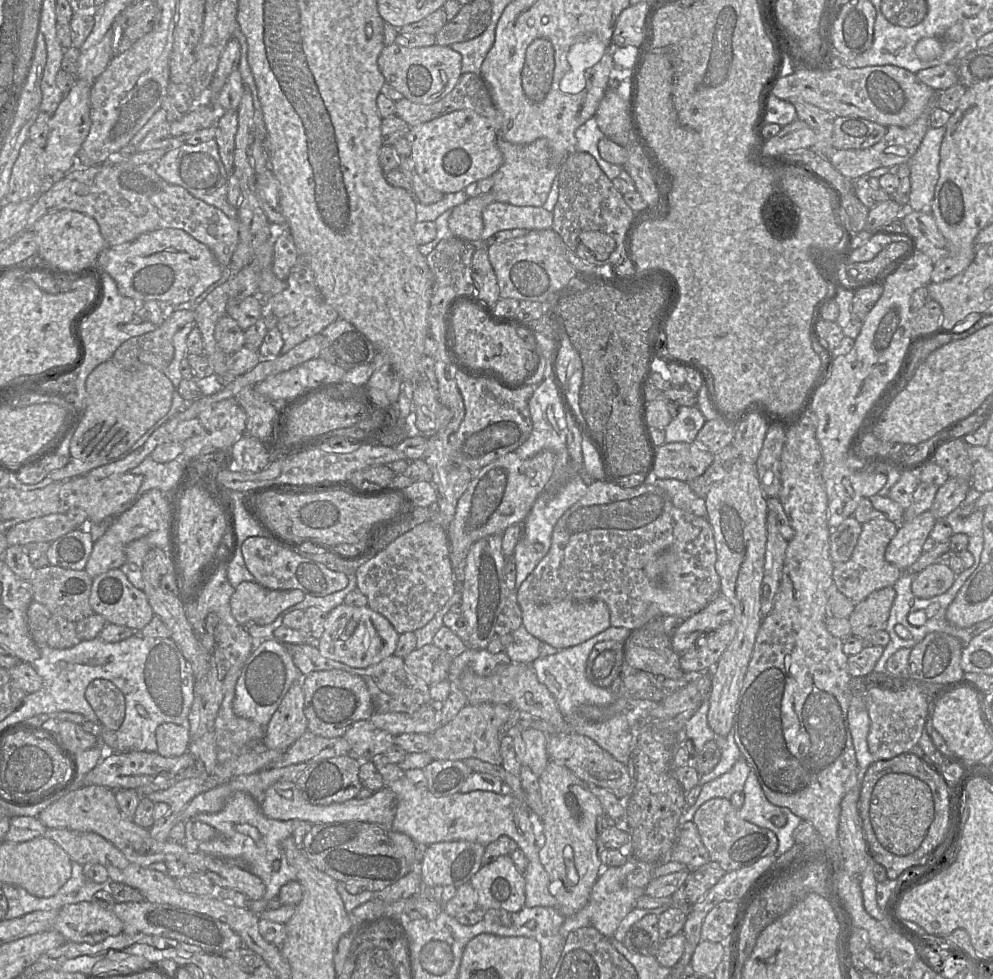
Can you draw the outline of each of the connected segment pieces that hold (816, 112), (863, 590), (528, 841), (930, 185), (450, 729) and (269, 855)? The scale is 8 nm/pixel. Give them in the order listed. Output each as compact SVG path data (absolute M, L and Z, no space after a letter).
M807 102L790 103L795 106L798 119L806 122L815 132L814 149L829 160L829 156L836 151L832 146L832 135L834 121L838 116Z
M882 518L872 519L862 524L862 531L850 559L833 565L835 586L854 604L865 600L874 591L893 587L902 576L903 571L885 559L886 548L897 534L898 527L899 524Z
M374 756L370 760L381 774L386 786L396 794L396 814L392 823L392 830L408 835L415 843L426 846L449 841L469 841L487 846L501 836L514 840L528 860L525 878L525 907L551 907L558 911L558 902L548 890L549 878L539 859L539 848L535 839L535 822L537 815L530 811L525 802L521 802L510 792L497 794L490 791L474 791L470 793L458 792L449 796L434 796L427 788L418 788L406 777L404 770L398 764L387 761L382 756Z
M930 127L909 161L911 194L908 210L932 213L935 188L939 180L940 149L946 127Z
M483 703L465 705L447 724L441 725L431 735L428 754L433 760L461 760L475 758L493 765L502 765L500 753L502 726L511 714L511 707L505 704Z
M235 792L226 801L223 809L217 813L201 813L191 821L202 822L213 827L218 836L210 841L199 842L199 851L214 858L242 858L248 864L248 871L259 877L266 891L260 900L248 900L247 908L259 915L266 910L268 902L278 897L280 888L289 881L297 880L297 874L291 867L282 850L282 842L292 836L297 846L302 848L310 822L301 820L279 821L264 815L259 803L245 792Z

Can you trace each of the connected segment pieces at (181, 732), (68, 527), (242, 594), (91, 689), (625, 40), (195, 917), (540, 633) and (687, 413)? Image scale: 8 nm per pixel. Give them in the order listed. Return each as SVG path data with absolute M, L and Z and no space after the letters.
M162 723L156 729L158 753L164 757L181 756L190 744L189 727L175 723Z
M50 514L20 522L6 531L9 546L23 546L33 542L51 543L76 529L66 514Z
M241 582L230 599L231 613L242 626L268 625L289 607L303 601L301 590L270 590L257 582Z
M106 679L93 680L86 689L85 697L100 723L111 731L118 731L122 726L126 703L123 693Z
M638 2L630 4L620 13L611 38L614 47L637 47L642 44L646 37L648 7L647 2Z
M147 900L142 902L116 903L112 907L112 911L122 921L125 934L143 933L159 935L196 945L210 952L237 950L244 946L241 937L219 919L170 904L151 903Z
M564 600L546 605L522 606L522 625L541 642L561 650L579 645L605 631L610 624L610 611L601 600Z
M696 405L680 406L678 415L665 427L665 441L666 443L694 442L705 423L706 419Z

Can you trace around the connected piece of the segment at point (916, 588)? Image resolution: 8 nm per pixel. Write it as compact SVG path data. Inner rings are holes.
M932 564L915 575L911 589L915 597L929 599L947 592L955 578L947 564Z

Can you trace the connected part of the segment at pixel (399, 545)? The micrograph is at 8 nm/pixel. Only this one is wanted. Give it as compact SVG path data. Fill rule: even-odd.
M431 521L423 522L399 536L386 548L362 564L355 573L357 589L368 599L368 606L386 617L398 634L424 627L457 591L450 561L447 531Z

